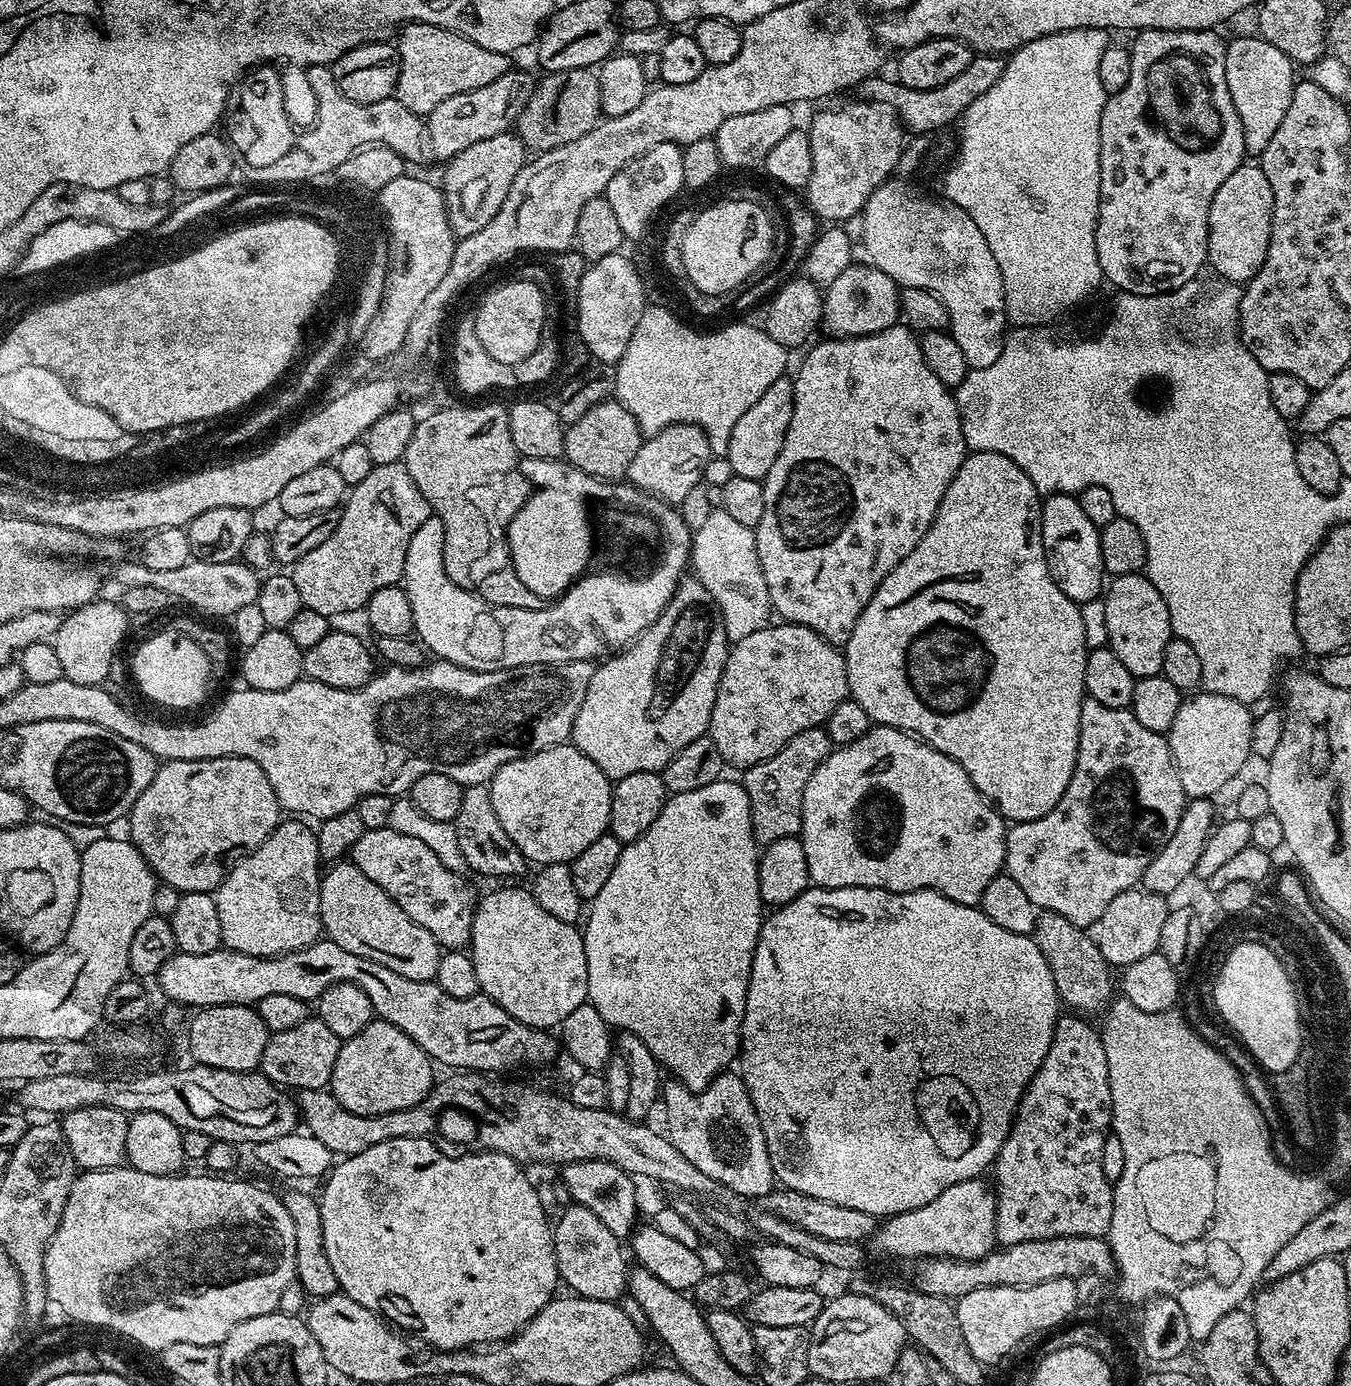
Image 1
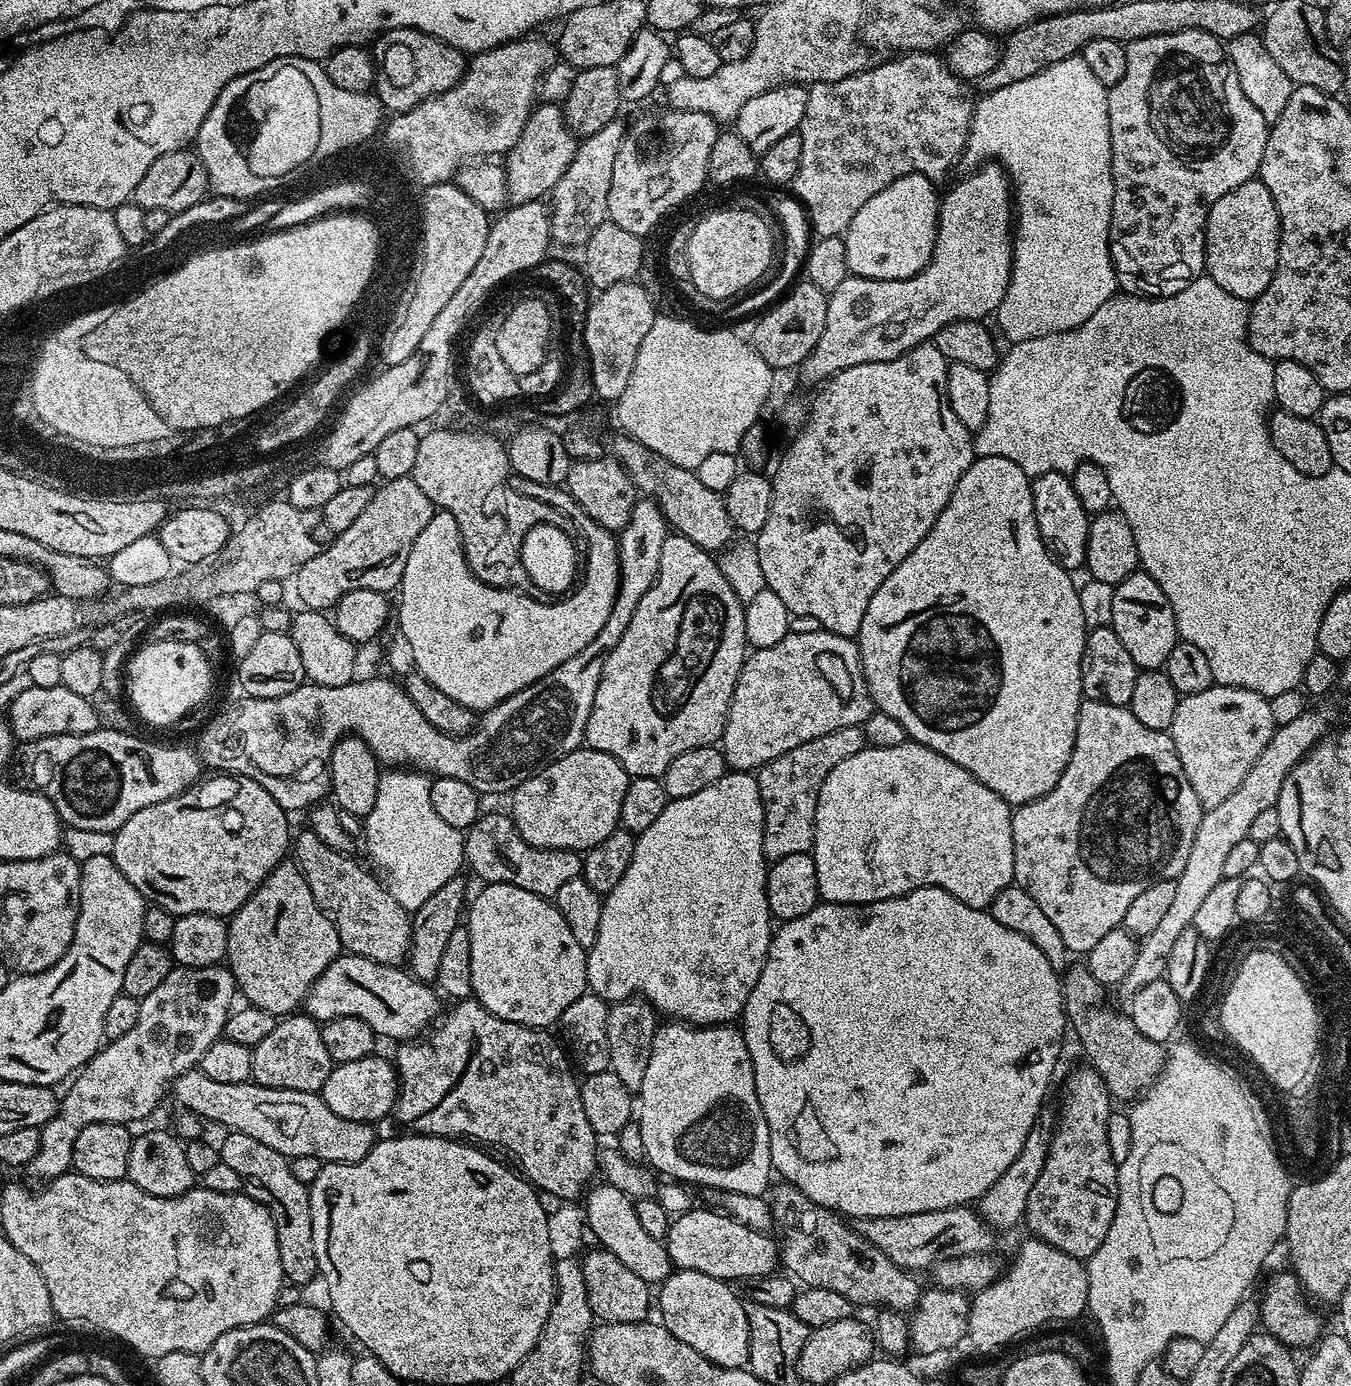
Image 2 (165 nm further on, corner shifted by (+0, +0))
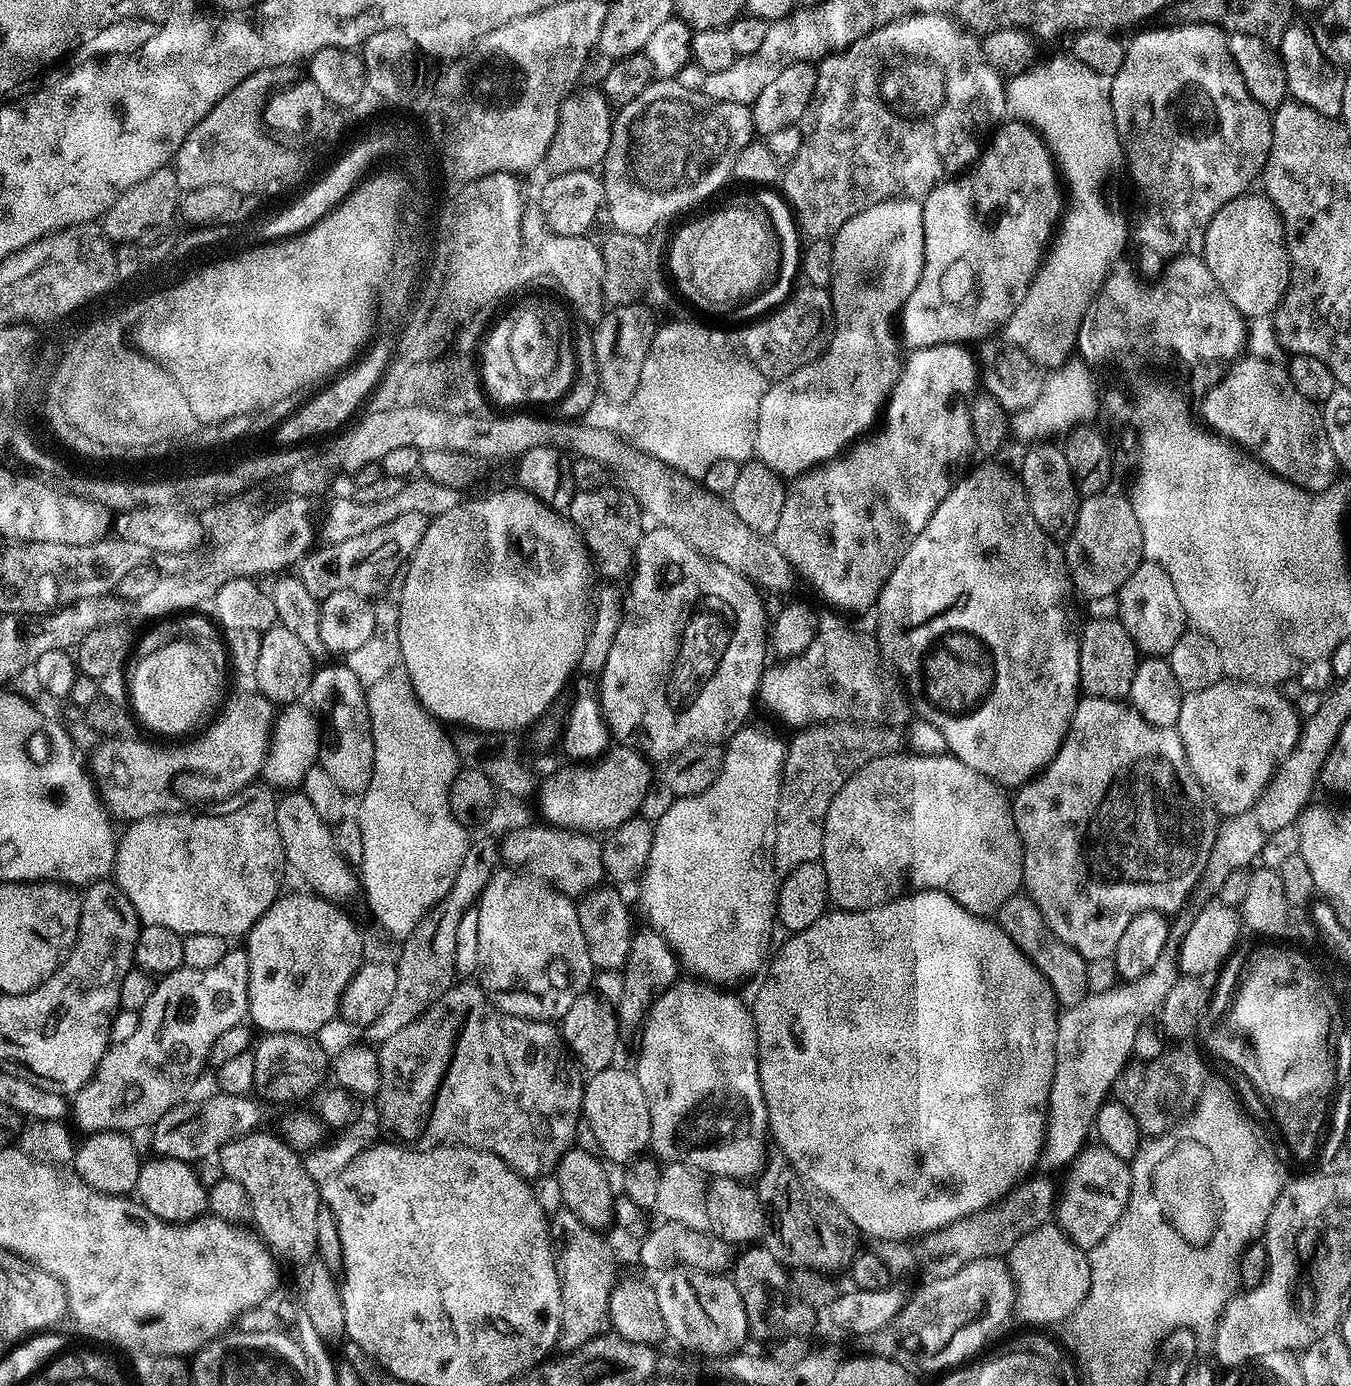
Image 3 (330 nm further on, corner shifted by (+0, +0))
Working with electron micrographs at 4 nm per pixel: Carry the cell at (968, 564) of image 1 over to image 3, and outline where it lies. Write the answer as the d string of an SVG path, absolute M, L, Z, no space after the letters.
M984 462L981 468L973 467L961 476L954 490L950 490L950 494L942 498L942 506L934 510L934 518L926 522L926 530L922 530L922 534L918 534L918 538L910 542L910 550L902 554L898 566L894 566L875 602L874 639L880 645L880 655L898 673L910 697L915 715L930 722L930 726L938 726L938 730L942 730L948 752L966 762L970 770L978 770L978 774L996 781L1001 786L1019 786L1031 780L1051 762L1068 732L1078 693L1081 691L1080 646L1074 632L1071 632L1072 624L1068 621L1068 592L1071 593L1073 587L1068 578L1064 549L1053 537L1044 533L1042 526L1038 526L1019 475L1013 469L1011 472L1000 464L992 463L996 462Z

